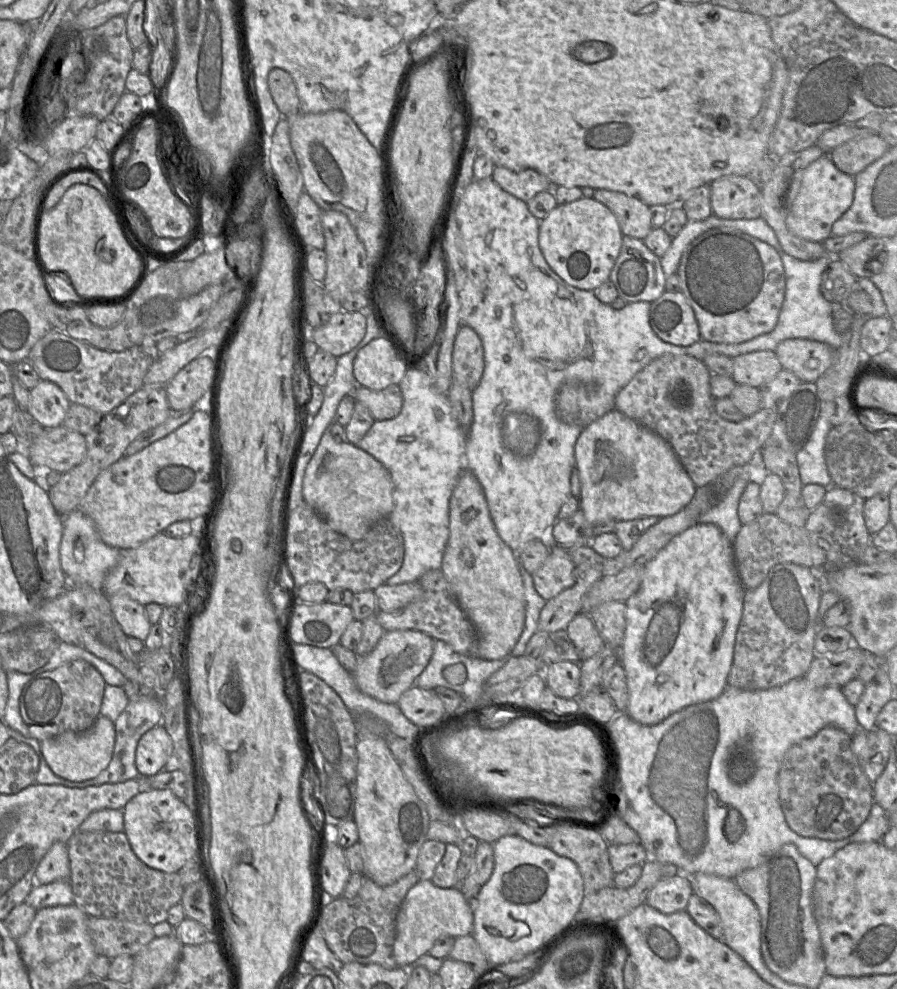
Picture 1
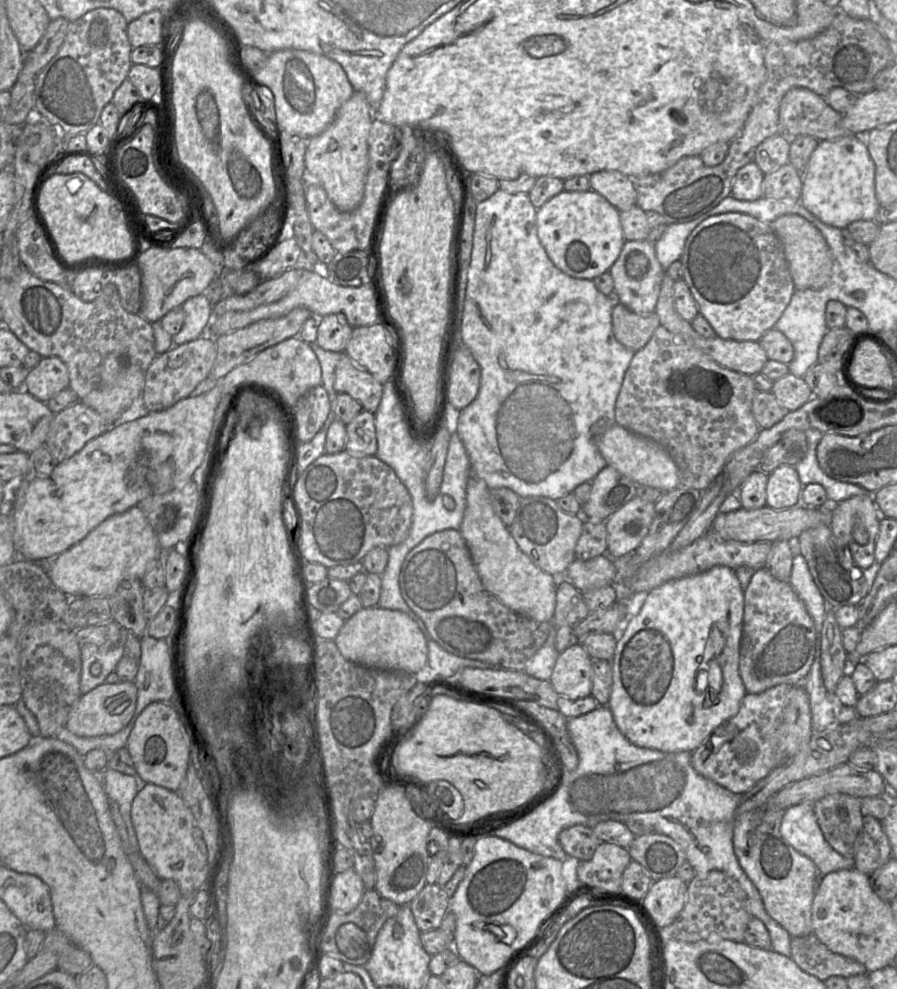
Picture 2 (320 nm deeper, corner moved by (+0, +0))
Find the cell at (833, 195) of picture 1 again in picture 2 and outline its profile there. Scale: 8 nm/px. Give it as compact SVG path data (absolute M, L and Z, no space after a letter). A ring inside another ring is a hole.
M849 134L835 140L819 141L810 156L800 202L826 225L843 229L857 220L875 220L880 207L875 196L875 164L863 138Z

